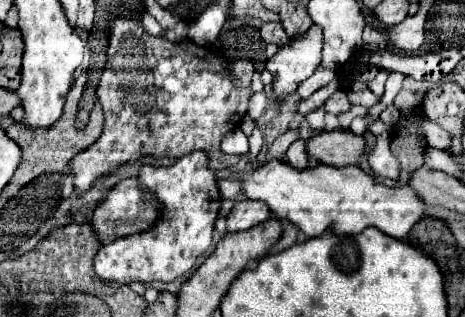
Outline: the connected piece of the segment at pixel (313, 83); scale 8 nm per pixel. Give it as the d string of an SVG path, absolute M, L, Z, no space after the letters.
M319 66L307 80L303 80L303 84L299 84L297 94L299 94L301 98L307 98L307 96L311 96L315 90L319 90L319 88L327 86L329 82L333 82L335 78L337 78L335 70L331 70L331 68L327 68L327 66Z

